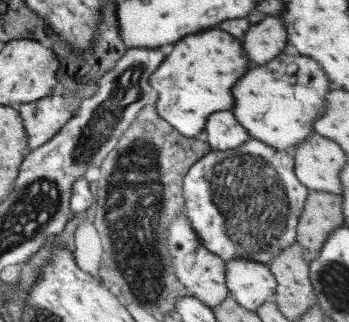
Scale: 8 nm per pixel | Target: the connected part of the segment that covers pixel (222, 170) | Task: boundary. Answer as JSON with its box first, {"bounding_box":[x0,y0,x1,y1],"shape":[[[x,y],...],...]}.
{"bounding_box":[183,140,308,265],"shape":[[[245,140],[237,148],[209,151],[187,170],[183,180],[185,216],[209,252],[221,260],[253,260],[267,265],[295,240],[295,226],[308,189],[295,176],[293,156],[259,140]]]}

